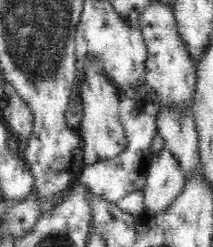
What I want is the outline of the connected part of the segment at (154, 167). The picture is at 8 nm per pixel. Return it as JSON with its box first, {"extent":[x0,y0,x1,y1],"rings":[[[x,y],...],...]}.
{"extent":[143,148,185,216],"rings":[[[168,148],[160,150],[147,166],[147,181],[143,187],[145,215],[156,216],[166,212],[172,201],[182,192],[185,183],[180,163]]]}

